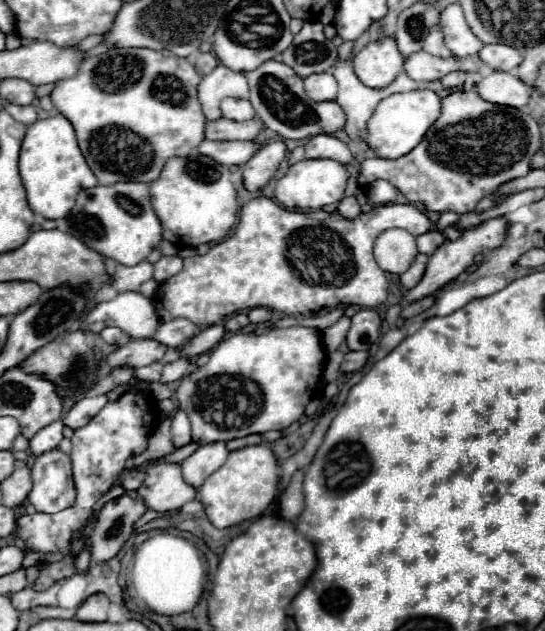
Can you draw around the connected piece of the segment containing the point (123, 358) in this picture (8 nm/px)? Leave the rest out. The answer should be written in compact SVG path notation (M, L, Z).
M139 338L139 340L129 340L125 346L119 346L115 352L107 356L107 364L111 368L115 366L147 366L153 362L159 362L165 354L167 346L161 342L155 342L153 338Z

